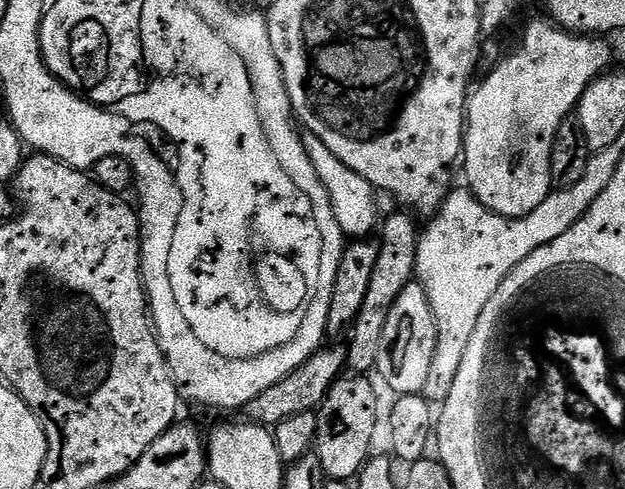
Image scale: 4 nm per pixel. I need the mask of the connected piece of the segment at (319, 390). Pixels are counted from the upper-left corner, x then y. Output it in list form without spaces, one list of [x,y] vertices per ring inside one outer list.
[[[326,347],[313,352],[299,368],[292,370],[292,374],[276,382],[276,386],[268,386],[264,394],[256,394],[256,398],[252,398],[252,402],[244,409],[245,419],[272,430],[286,418],[292,418],[294,414],[304,414],[321,408],[331,386],[347,371],[345,347]]]

